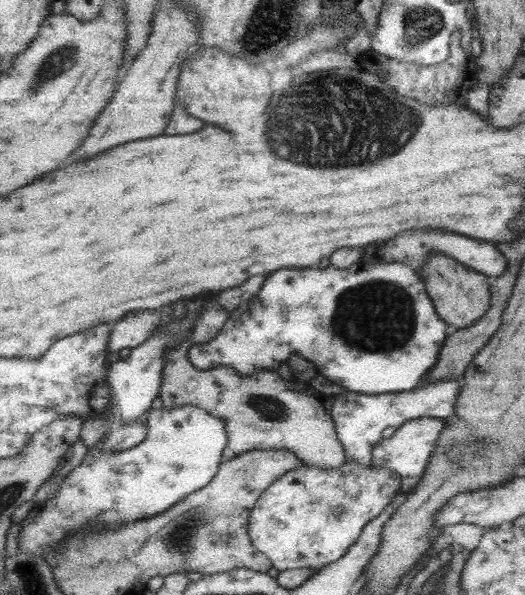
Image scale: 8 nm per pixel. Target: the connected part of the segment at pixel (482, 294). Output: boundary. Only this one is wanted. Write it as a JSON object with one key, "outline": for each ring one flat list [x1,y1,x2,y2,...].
{"outline":[[435,251,419,274,424,278,427,292,435,303,436,311,446,323,449,323,452,330,472,327,490,309,491,279,442,251]]}

